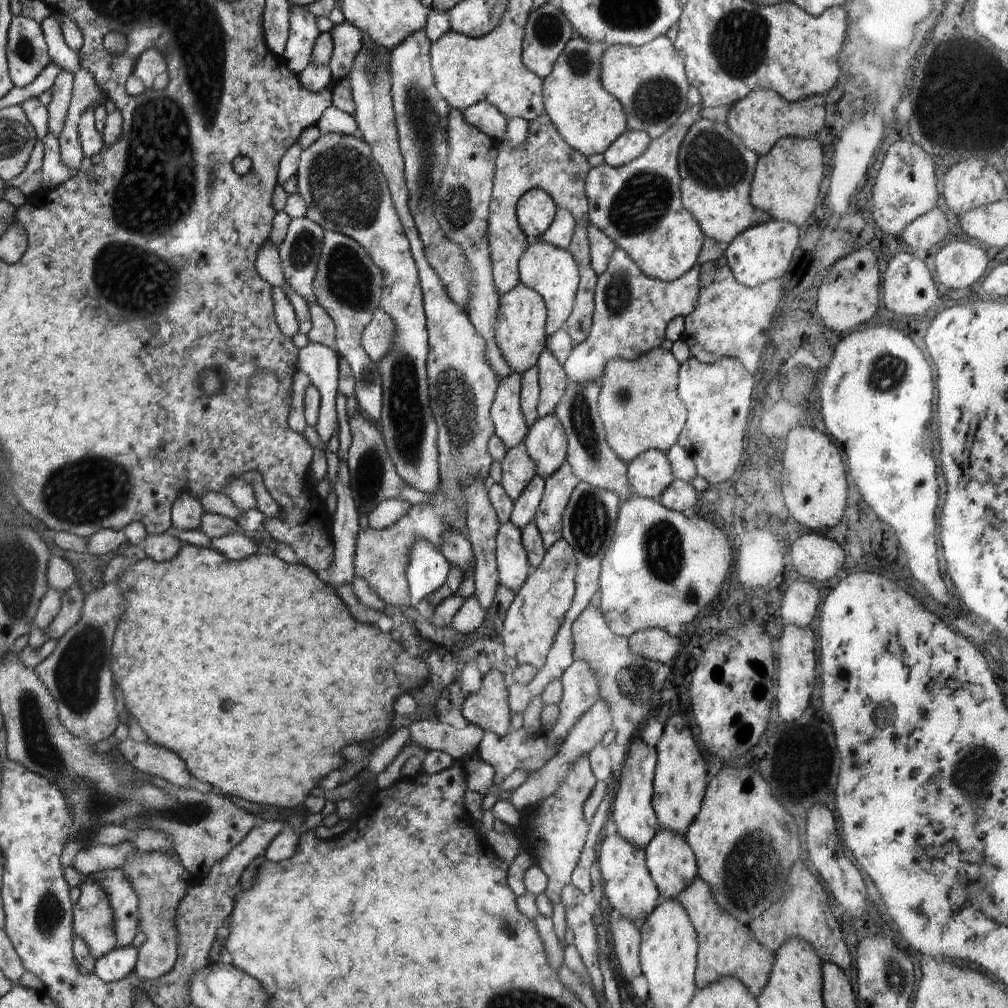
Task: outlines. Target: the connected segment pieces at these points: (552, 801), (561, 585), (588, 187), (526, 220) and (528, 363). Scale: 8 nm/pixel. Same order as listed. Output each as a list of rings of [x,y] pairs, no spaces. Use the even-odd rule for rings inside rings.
[[[589,755],[582,756],[566,780],[558,786],[558,790],[542,798],[536,805],[520,810],[520,825],[517,832],[524,834],[518,837],[521,846],[533,855],[536,864],[547,875],[547,886],[544,895],[550,899],[553,906],[552,921],[560,944],[565,944],[565,932],[567,921],[565,918],[565,906],[561,903],[560,894],[566,884],[571,884],[571,875],[579,862],[580,854],[588,833],[588,822],[584,820],[584,802],[597,784],[596,776],[592,773]],[[525,814],[526,817],[523,817]]]
[[[563,539],[558,540],[551,548],[545,550],[542,562],[536,569],[530,571],[528,578],[516,592],[516,597],[503,621],[502,639],[505,646],[516,651],[517,663],[532,664],[537,670],[546,664],[556,632],[572,604],[576,568],[577,561],[572,548]]]
[[[692,106],[678,122],[658,138],[651,140],[642,156],[624,167],[600,164],[586,176],[585,194],[589,223],[600,228],[616,247],[622,248],[646,276],[671,282],[697,265],[705,240],[700,224],[681,202],[682,176],[678,172],[678,154],[688,130],[700,118],[700,108]]]
[[[544,188],[528,190],[518,200],[516,215],[520,229],[530,240],[539,239],[555,218],[557,207]]]
[[[519,283],[506,294],[500,295],[496,340],[498,340],[498,348],[504,356],[504,360],[518,375],[521,376],[538,363],[538,358],[547,344],[546,322],[546,304],[536,290]]]

